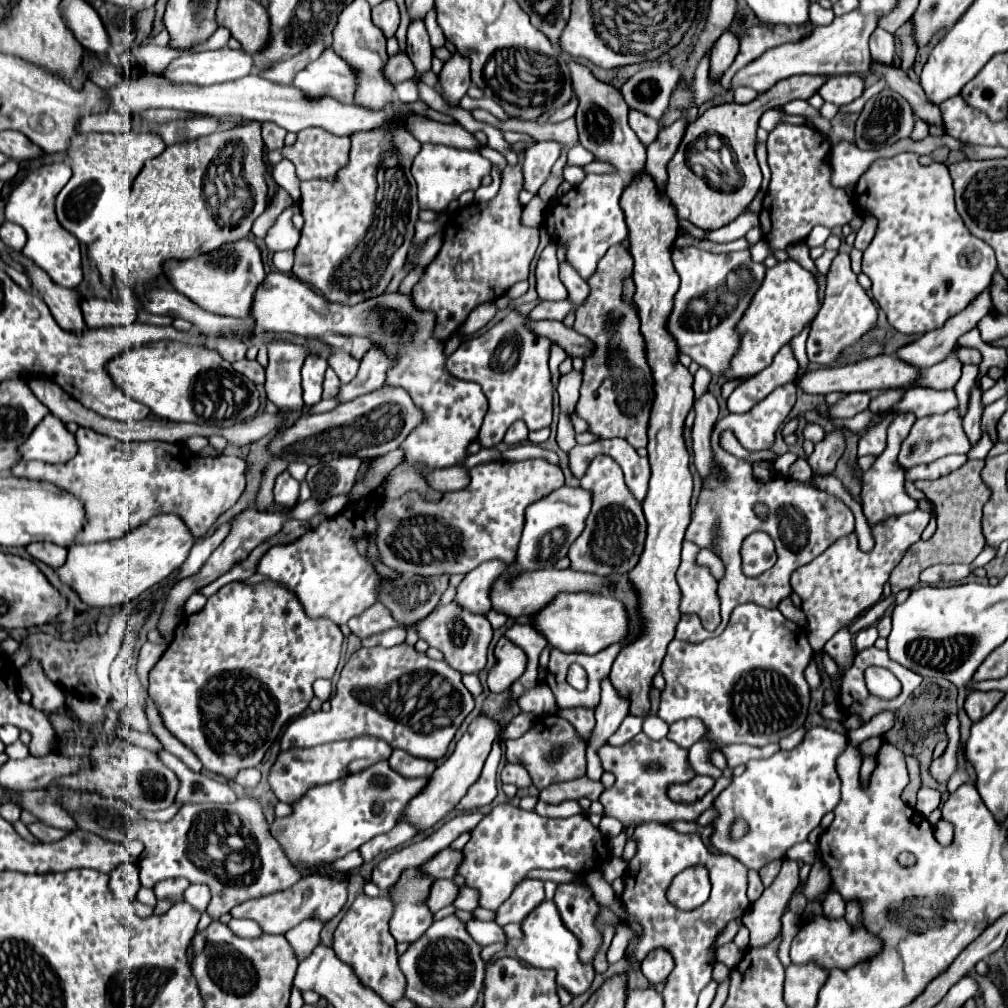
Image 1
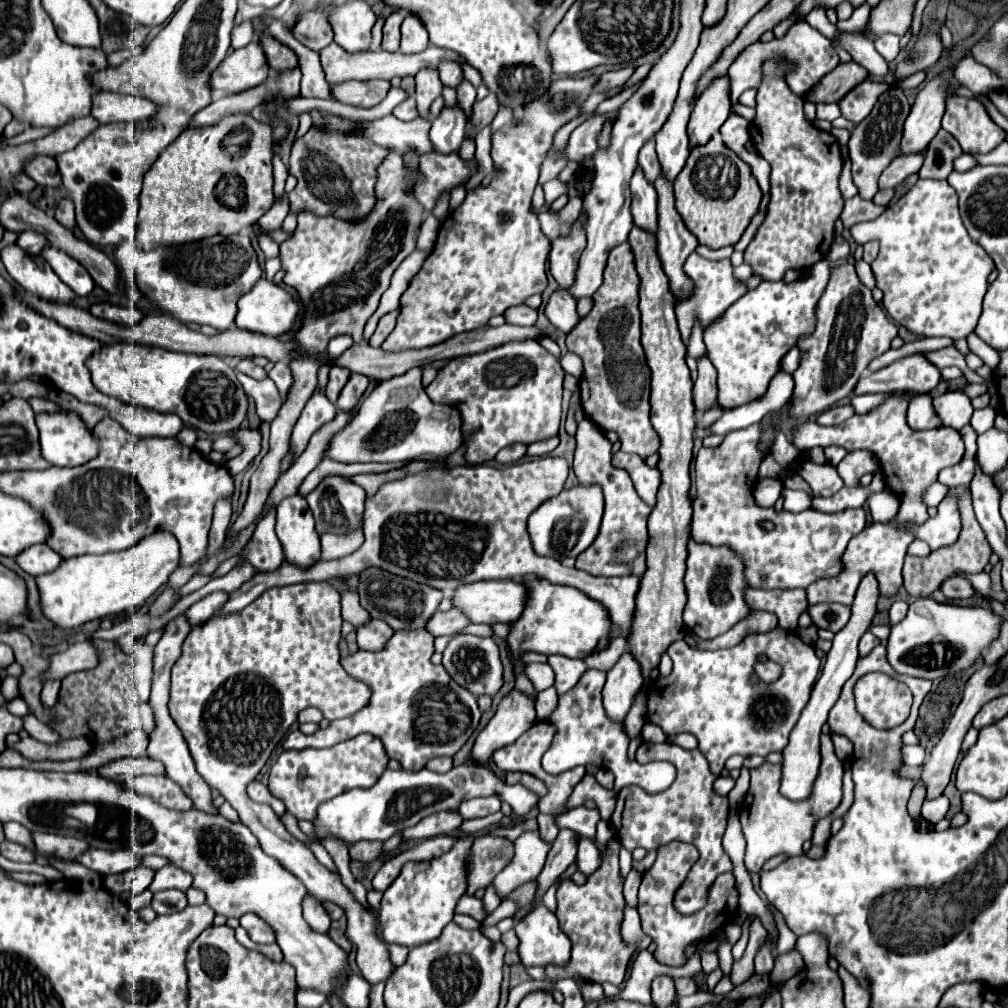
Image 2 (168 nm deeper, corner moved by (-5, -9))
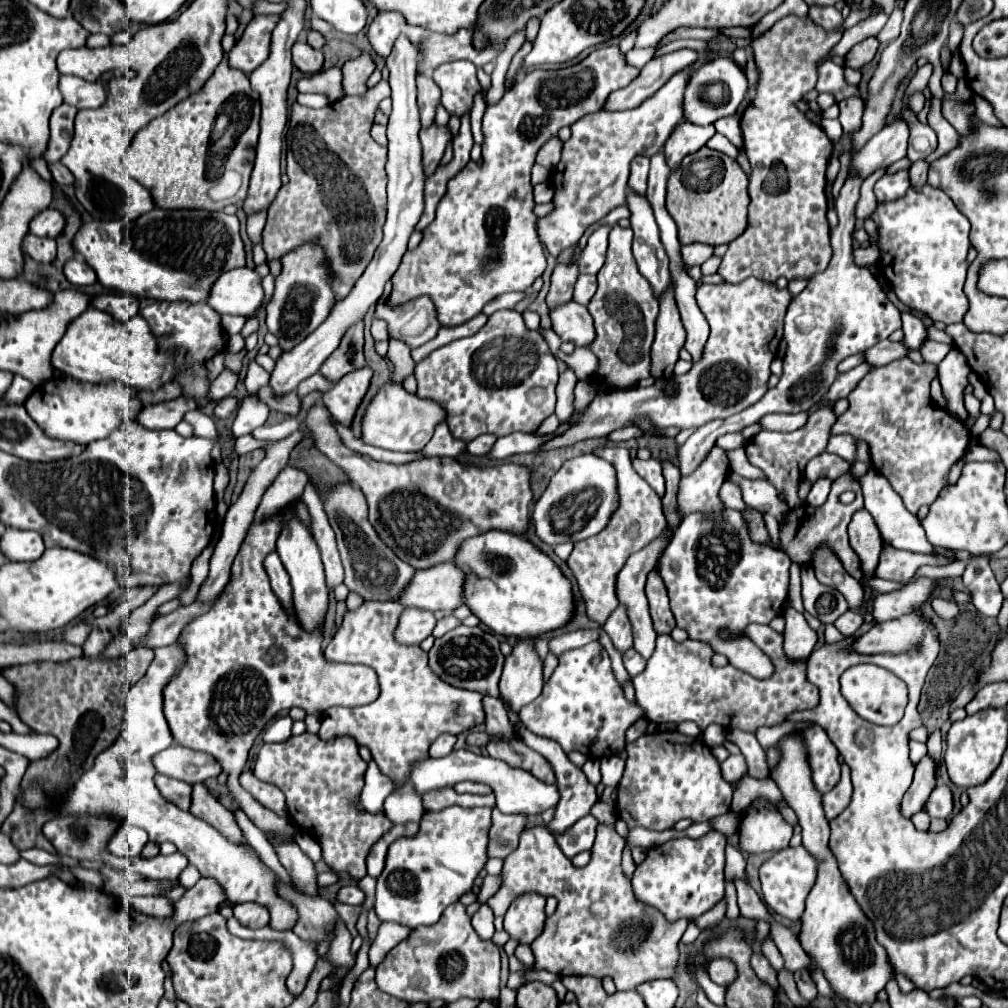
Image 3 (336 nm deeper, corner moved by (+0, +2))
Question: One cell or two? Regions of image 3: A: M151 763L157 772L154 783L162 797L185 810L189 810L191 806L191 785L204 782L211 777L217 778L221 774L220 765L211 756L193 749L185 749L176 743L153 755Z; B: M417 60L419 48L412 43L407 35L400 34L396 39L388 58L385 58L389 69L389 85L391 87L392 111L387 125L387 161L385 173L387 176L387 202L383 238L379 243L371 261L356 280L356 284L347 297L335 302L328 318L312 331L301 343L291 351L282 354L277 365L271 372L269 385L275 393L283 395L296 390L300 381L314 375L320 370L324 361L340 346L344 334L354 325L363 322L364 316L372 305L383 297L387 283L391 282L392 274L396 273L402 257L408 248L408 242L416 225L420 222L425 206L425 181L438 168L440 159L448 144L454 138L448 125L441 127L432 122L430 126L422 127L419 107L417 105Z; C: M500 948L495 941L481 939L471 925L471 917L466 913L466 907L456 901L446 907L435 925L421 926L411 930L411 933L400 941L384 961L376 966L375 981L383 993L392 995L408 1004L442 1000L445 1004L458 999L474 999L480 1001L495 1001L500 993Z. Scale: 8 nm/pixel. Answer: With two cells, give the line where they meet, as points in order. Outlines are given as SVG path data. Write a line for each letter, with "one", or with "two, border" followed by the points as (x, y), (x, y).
A: two, border (157, 772), (183, 780), (190, 786)
B: two, border (422, 127), (418, 132), (418, 137), (421, 144), (423, 170), (426, 176)
C: one

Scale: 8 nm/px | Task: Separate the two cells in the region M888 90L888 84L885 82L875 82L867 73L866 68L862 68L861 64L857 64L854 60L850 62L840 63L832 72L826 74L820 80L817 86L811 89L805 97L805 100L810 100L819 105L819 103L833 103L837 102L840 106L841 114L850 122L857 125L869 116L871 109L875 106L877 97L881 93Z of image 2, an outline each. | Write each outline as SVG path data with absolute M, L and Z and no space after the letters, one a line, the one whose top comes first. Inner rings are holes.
M854 60L840 63L803 98L810 100L815 105L819 105L819 103L839 103L847 92L850 92L869 77L870 74L867 73L866 68L862 68L861 64L857 64Z
M871 77L863 80L839 101L842 116L855 125L860 124L869 116L877 97L886 90L888 90L888 84L885 82L875 82Z

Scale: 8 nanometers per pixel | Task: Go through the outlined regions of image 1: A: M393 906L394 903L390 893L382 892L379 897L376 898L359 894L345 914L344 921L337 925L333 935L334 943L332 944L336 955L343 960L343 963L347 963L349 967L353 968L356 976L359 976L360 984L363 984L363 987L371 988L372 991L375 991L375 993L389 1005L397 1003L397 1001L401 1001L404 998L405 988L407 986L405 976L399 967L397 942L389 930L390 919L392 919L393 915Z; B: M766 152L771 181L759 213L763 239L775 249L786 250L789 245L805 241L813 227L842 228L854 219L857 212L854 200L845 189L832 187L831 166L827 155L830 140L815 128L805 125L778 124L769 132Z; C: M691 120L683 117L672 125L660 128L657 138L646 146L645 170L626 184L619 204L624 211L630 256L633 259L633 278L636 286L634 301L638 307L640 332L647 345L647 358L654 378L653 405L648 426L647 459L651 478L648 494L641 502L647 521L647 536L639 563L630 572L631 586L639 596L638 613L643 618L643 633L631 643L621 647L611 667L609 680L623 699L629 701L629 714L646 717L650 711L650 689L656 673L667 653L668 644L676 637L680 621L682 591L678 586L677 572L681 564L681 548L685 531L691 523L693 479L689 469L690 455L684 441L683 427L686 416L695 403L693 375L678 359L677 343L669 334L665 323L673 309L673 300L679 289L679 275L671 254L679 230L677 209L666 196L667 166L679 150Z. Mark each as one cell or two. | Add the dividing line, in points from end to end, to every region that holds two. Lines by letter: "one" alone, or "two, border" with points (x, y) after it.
A: one
B: one
C: two, border (644, 170), (652, 177), (655, 184), (664, 190)

